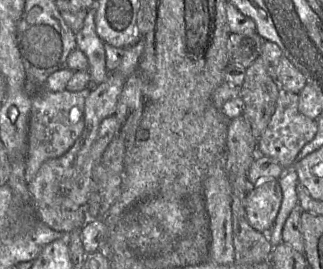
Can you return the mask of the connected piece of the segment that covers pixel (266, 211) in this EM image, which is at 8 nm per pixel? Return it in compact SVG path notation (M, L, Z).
M277 180L262 181L252 186L243 198L248 223L263 234L269 232L279 213L282 199Z

